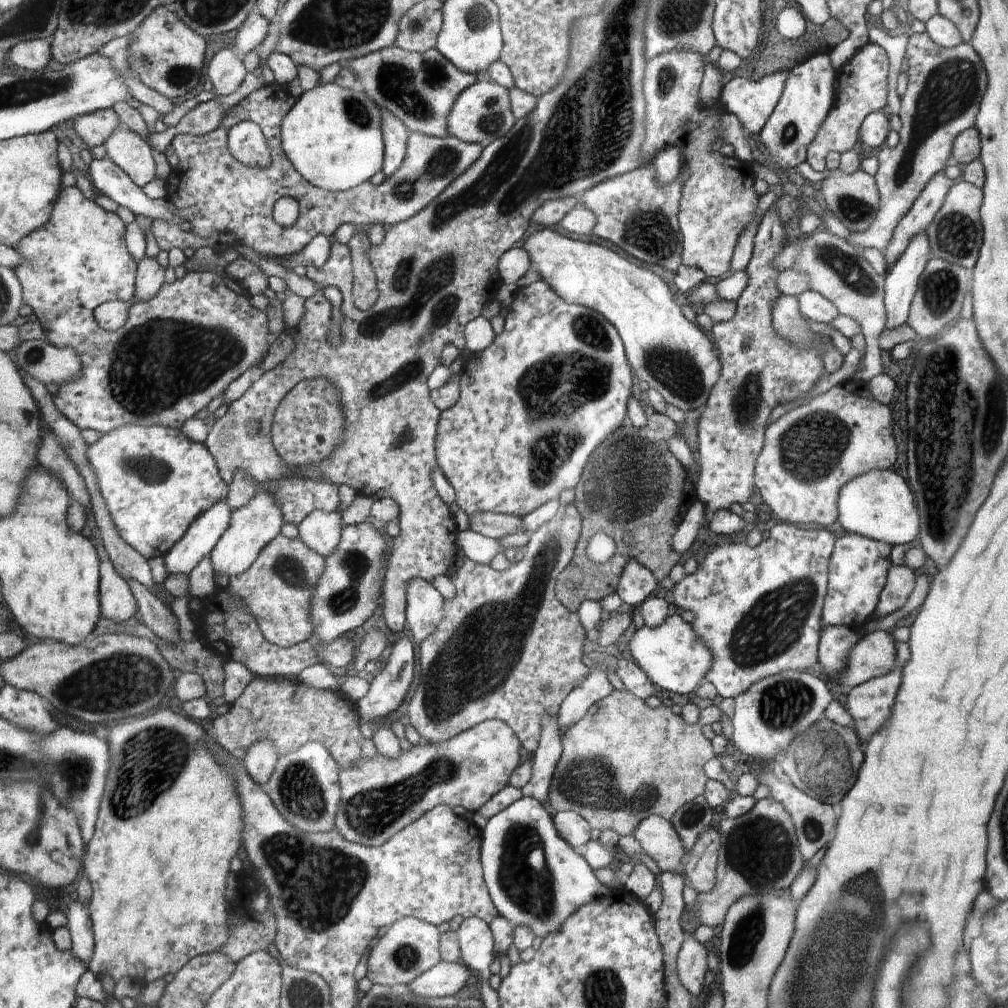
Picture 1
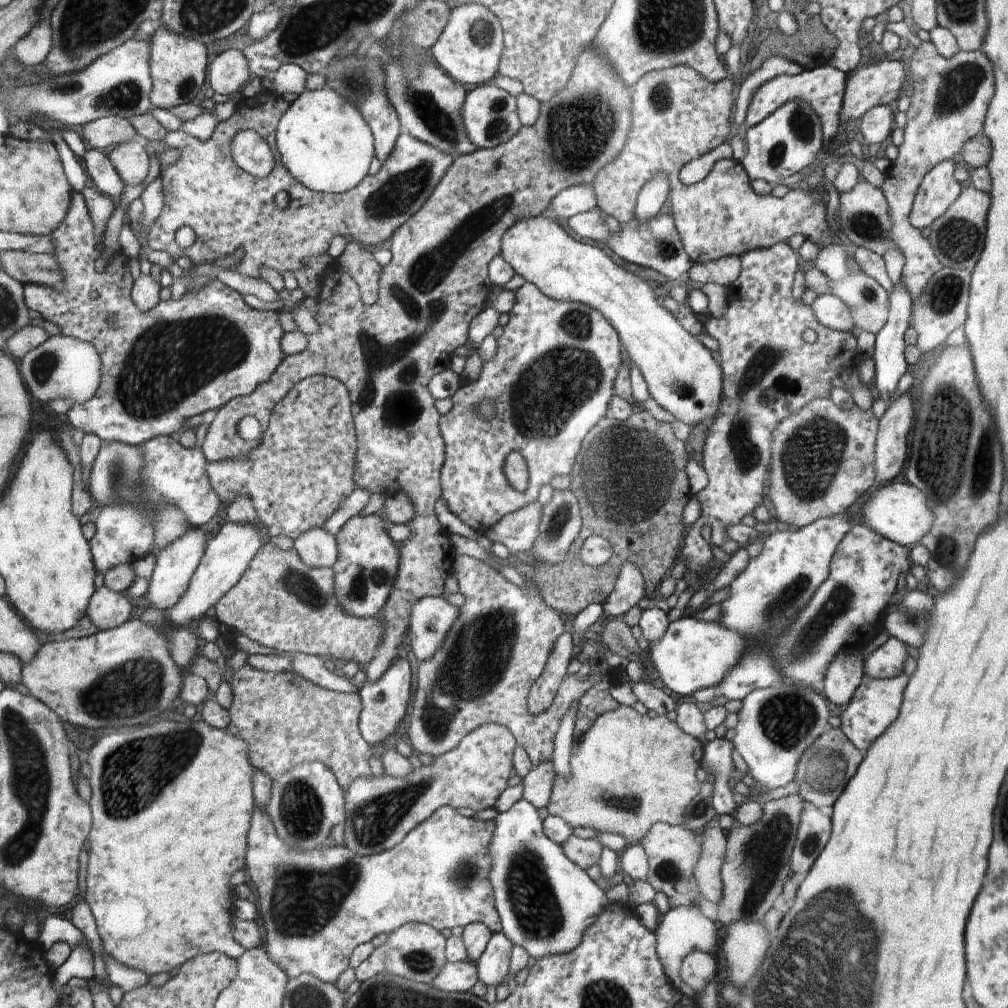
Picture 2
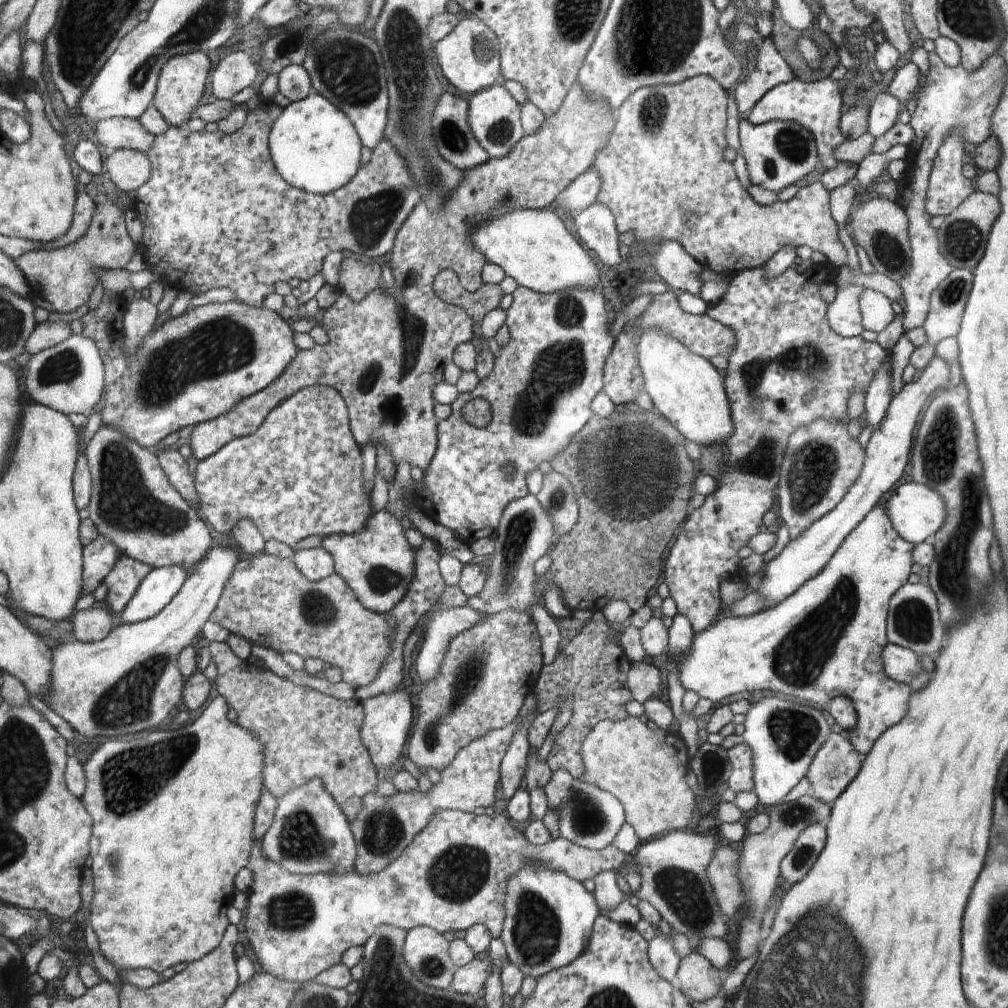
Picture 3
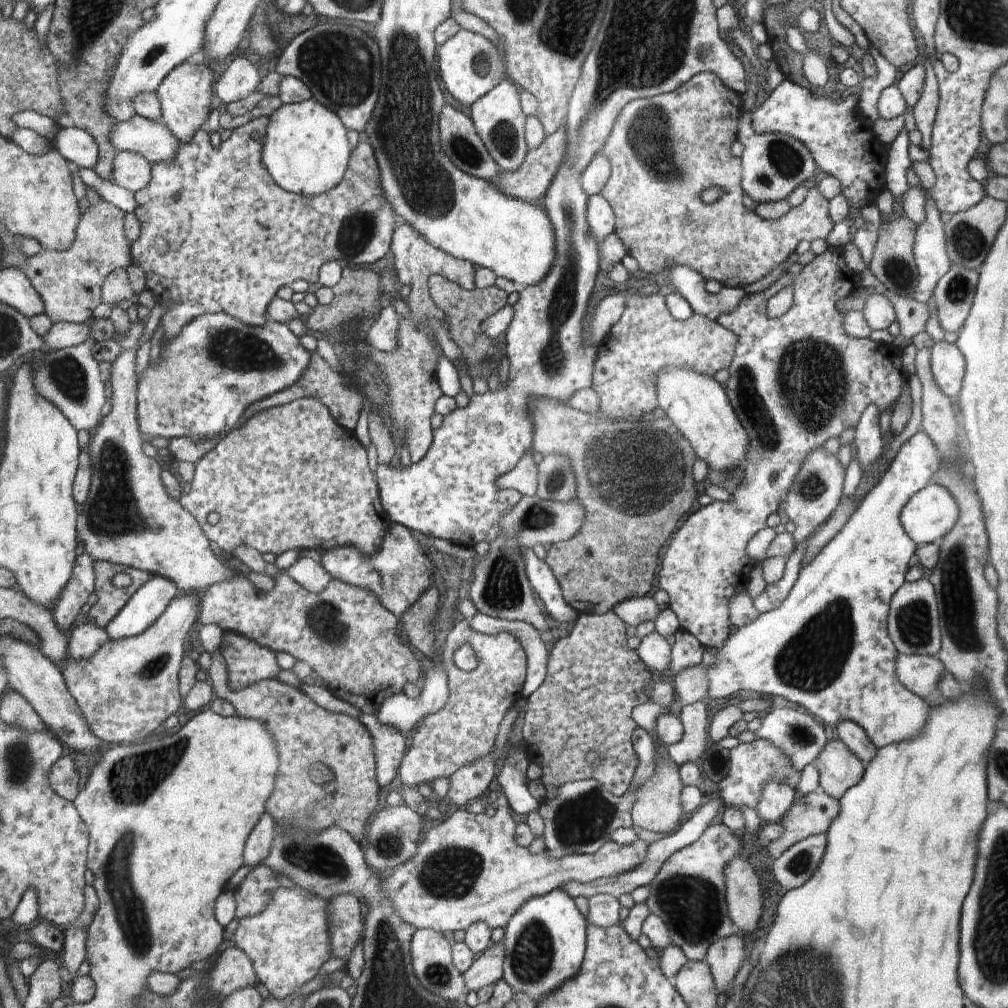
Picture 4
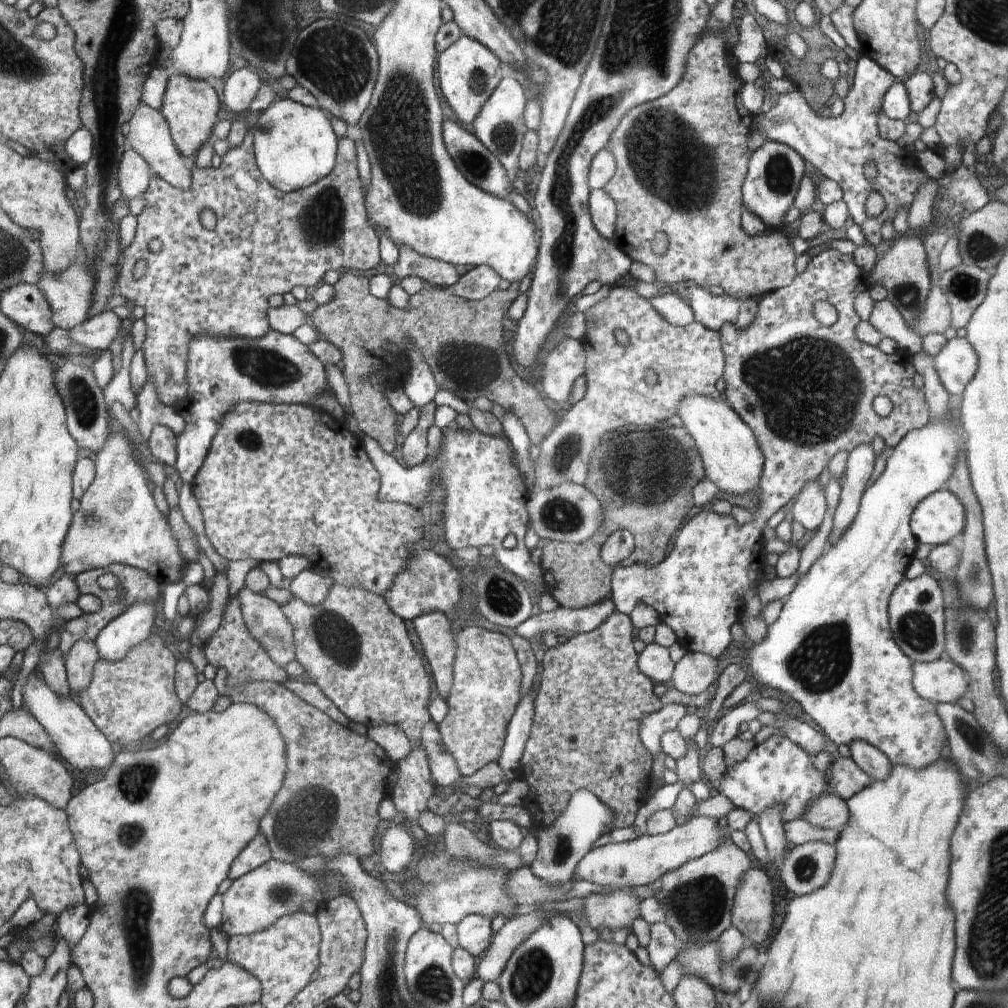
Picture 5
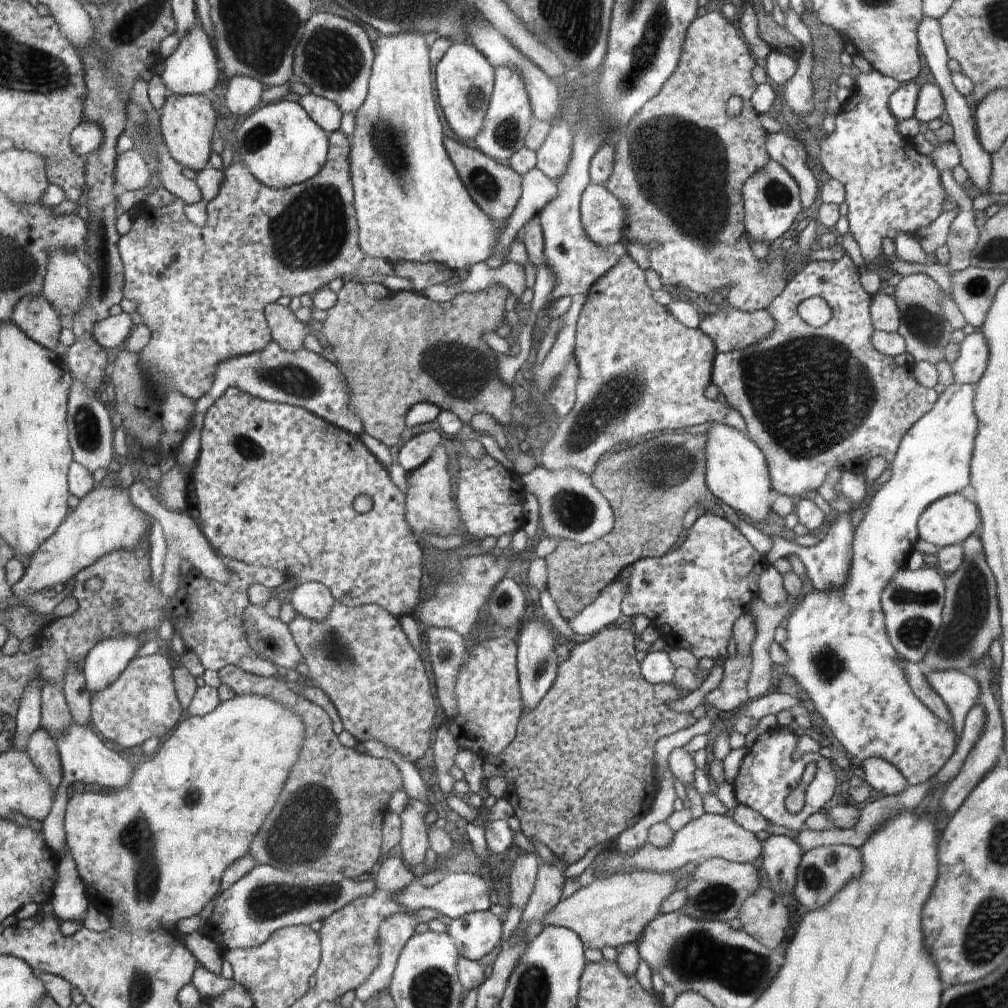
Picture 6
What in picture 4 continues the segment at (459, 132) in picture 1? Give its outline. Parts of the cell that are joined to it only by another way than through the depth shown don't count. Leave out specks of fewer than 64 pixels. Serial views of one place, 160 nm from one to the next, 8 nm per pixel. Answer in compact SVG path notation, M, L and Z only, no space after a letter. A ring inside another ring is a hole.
M507 79L470 106L470 118L473 118L477 133L484 140L484 145L500 169L509 173L520 169L528 154L527 142L524 142L525 111L521 109L520 94L520 88L512 80Z

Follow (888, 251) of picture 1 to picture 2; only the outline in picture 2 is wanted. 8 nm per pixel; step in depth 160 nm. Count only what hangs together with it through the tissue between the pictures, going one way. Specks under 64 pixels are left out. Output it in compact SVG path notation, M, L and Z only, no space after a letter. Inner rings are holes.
M946 159L934 166L922 183L922 194L913 202L914 226L930 226L953 205L962 193L962 185L954 178L954 161Z

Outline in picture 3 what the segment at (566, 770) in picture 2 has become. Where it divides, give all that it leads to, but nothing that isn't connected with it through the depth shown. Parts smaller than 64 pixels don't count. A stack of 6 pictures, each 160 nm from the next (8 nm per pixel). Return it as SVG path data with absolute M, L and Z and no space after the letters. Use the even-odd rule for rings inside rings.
M564 769L553 772L551 781L544 789L549 809L557 814L559 836L568 842L597 851L610 845L626 823L622 803L611 792L572 778Z

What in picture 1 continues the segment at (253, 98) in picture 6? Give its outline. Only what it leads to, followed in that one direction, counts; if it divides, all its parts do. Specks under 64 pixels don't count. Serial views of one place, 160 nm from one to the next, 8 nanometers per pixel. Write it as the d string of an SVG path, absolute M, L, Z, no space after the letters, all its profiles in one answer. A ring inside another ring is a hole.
M232 49L215 52L207 62L206 74L217 96L236 93L247 76L242 57Z

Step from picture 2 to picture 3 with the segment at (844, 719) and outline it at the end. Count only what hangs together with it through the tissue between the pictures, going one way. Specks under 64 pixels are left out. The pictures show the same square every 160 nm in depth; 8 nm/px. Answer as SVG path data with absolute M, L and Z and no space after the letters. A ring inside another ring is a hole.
M876 505L869 512L868 516L866 516L865 520L845 538L845 541L841 544L841 548L832 555L826 566L816 576L813 576L810 580L802 584L785 601L745 617L724 617L716 625L705 630L704 633L695 634L692 650L684 659L681 666L680 682L683 684L685 690L697 692L702 698L711 700L715 705L721 702L721 700L724 700L724 698L736 694L736 692L748 692L748 690L750 692L753 690L772 690L772 692L778 692L778 694L783 693L786 696L792 696L792 698L800 697L800 700L806 700L810 704L816 704L820 709L827 709L830 706L830 702L836 697L848 697L857 714L856 728L848 733L850 734L850 738L854 738L854 746L858 746L858 750L862 750L862 754L870 753L876 744L877 738L880 738L882 733L890 730L891 727L898 725L906 718L906 714L909 712L910 696L913 694L910 690L910 685L907 686L907 684L896 682L886 674L882 658L882 654L884 654L884 650L888 646L888 640L886 640L886 616L888 616L889 602L892 596L894 596L894 593L904 583L908 583L910 566L912 566L913 552L910 552L912 548L916 548L916 546L912 546L911 542L903 539L898 534L898 530L891 523L884 505Z

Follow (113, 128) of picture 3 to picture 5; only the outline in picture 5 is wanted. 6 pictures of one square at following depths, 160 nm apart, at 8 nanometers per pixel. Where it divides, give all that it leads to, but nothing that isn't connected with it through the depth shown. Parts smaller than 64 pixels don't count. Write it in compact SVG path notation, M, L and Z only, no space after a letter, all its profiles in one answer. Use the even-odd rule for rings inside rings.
M146 103L138 105L132 120L129 122L131 147L141 154L152 170L152 175L165 179L170 186L187 189L191 185L191 170L186 167L182 154L172 140L168 123L159 110L153 109Z

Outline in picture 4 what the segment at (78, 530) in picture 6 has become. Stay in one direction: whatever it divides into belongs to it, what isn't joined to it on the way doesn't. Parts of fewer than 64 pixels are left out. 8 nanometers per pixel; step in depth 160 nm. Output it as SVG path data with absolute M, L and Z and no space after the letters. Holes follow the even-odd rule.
M131 324L126 337L118 340L122 348L120 355L111 364L110 414L104 418L97 432L92 435L88 449L93 458L95 477L88 500L83 504L83 513L79 516L79 540L84 552L96 561L108 561L117 565L142 569L153 575L160 575L175 582L180 594L197 594L204 592L210 585L229 581L234 570L225 566L210 549L210 541L205 537L197 518L186 510L180 502L172 500L162 482L160 482L160 464L142 452L142 438L136 422L136 351L138 339L144 330L144 324Z

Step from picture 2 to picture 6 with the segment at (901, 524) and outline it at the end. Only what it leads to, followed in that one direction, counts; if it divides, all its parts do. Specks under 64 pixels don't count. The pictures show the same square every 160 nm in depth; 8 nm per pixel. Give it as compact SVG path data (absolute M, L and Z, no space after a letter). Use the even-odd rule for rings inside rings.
M960 493L934 501L921 514L918 530L921 537L941 547L962 544L978 534L982 518L978 506Z

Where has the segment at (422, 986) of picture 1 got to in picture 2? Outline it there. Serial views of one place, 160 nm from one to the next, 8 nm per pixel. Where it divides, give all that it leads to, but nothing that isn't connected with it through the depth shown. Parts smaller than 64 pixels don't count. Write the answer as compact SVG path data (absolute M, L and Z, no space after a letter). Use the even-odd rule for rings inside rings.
M470 960L450 963L430 985L450 993L469 992L478 982L477 966Z

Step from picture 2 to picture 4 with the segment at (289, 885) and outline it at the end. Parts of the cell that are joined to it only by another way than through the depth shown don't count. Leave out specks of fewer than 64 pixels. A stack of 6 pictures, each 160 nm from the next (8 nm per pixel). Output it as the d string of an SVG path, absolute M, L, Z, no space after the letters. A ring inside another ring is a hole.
M508 802L497 805L493 816L457 810L450 818L443 819L426 832L426 838L418 844L414 857L397 867L394 874L383 882L389 899L397 908L397 915L417 929L432 929L439 933L466 930L476 921L485 922L493 931L505 928L533 898L544 897L565 882L574 880L589 883L604 877L618 877L638 869L647 858L649 844L638 837L627 845L605 842L595 853L588 855L568 855L557 859L546 850L542 854L530 854L527 848L521 847L516 841L517 824L513 815ZM278 888L271 901L257 917L238 922L229 943L234 944L253 962L257 980L264 984L272 997L284 1001L303 985L312 981L320 966L328 960L330 903L313 893Z

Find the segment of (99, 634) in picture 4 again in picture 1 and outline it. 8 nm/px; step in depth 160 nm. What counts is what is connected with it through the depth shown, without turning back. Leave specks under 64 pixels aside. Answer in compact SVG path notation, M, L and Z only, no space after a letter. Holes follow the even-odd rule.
M100 540L98 550L102 550L101 599L103 616L114 620L114 622L124 622L137 617L136 599L130 592L128 583L118 576L116 569L110 562L110 555L103 540Z

